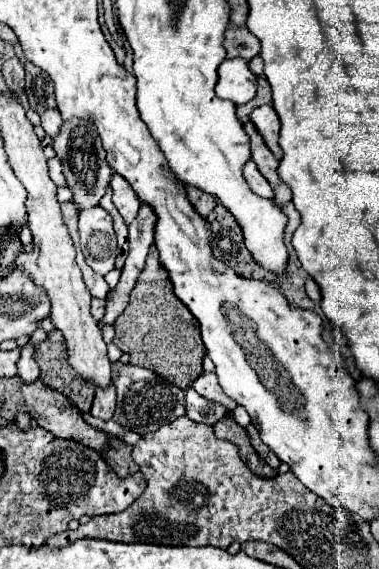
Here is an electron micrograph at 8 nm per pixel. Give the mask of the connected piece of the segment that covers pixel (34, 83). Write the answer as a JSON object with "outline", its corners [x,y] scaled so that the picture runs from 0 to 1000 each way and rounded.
{"outline":[[[82,109],[66,112],[66,123],[71,123],[66,165],[71,165],[82,193],[92,193],[98,200],[113,200],[129,190],[150,190],[135,137]]]}

